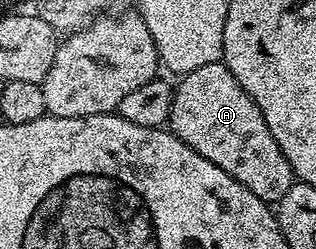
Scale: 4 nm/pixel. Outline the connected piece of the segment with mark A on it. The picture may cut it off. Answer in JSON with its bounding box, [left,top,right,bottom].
[167,62,295,205]

